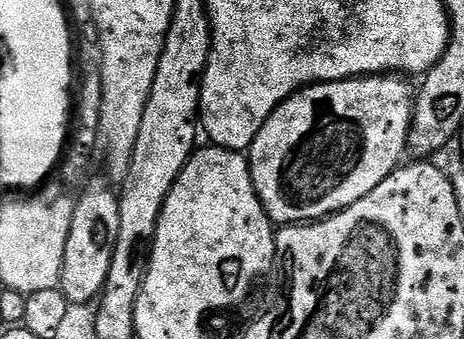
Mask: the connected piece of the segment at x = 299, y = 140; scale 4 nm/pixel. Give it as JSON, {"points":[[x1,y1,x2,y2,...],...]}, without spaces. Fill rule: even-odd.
{"points":[[394,73,318,81,294,92,264,121,248,152,250,176,267,217,275,225,312,223,360,201,398,170,408,149,415,88]]}

